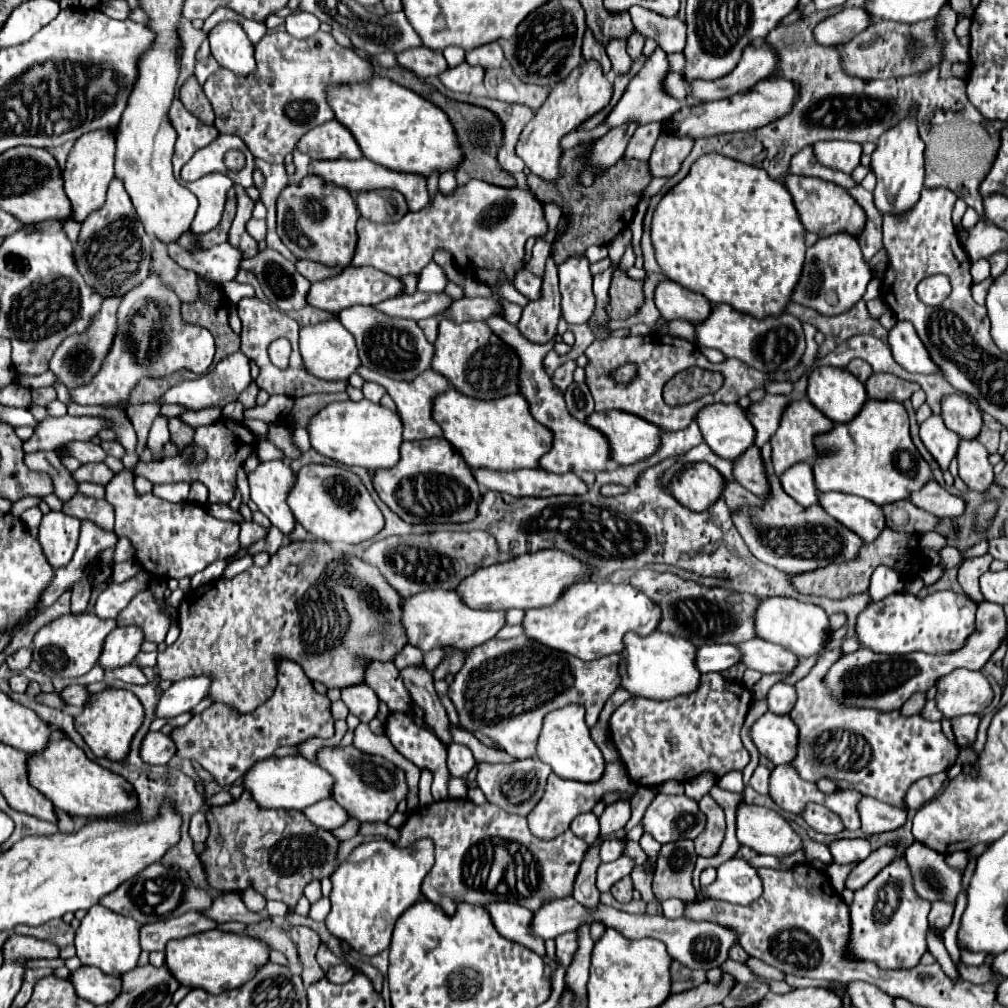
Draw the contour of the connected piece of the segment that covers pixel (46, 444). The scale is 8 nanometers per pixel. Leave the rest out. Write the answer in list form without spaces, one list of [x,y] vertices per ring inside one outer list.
[[[45,417],[37,423],[35,433],[31,439],[23,443],[25,453],[29,451],[43,451],[43,449],[57,449],[67,441],[89,441],[97,435],[99,429],[109,427],[99,417]]]

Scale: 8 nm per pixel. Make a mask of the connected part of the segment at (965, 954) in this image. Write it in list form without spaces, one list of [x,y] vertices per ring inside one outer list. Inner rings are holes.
[[[961,951],[961,961],[965,963],[965,965],[975,965],[975,967],[979,967],[979,965],[983,965],[985,963],[985,953],[969,953],[969,951]]]

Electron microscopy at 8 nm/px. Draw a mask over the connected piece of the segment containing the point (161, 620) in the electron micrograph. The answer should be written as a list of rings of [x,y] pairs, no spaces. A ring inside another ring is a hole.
[[[137,593],[131,603],[119,613],[117,625],[139,625],[145,631],[147,641],[161,643],[169,631],[169,619],[159,611],[157,599],[151,593]]]

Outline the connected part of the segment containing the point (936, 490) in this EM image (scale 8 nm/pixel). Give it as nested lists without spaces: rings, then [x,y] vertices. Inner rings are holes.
[[[929,481],[921,491],[911,495],[911,503],[921,507],[923,511],[937,515],[937,517],[961,517],[965,513],[965,501],[953,493],[949,493],[945,487],[941,487],[937,481]]]

